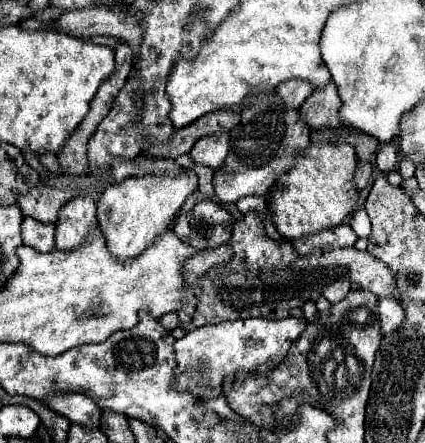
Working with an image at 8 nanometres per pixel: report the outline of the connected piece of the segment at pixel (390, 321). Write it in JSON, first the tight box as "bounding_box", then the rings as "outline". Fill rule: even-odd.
{"bounding_box":[379,297,405,333],"outline":[[[379,297],[379,323],[381,323],[383,333],[395,331],[401,325],[403,317],[405,317],[405,313],[403,313],[401,305],[397,303],[397,299]]]}

